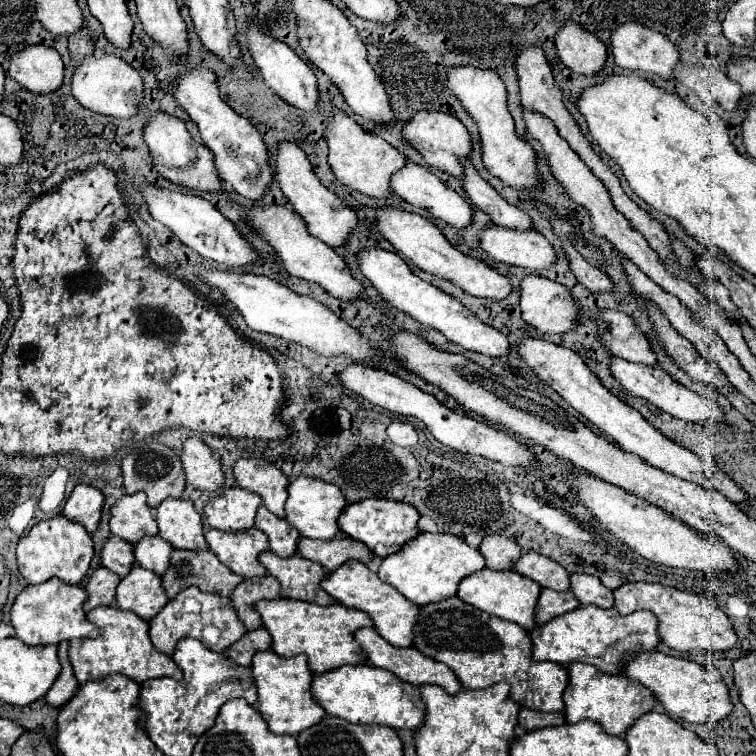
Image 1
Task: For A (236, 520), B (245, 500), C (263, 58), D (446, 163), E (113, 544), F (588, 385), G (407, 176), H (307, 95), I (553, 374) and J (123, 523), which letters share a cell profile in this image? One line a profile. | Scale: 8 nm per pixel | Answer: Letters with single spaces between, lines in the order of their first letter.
A B
C H
D
E
F I
G
J

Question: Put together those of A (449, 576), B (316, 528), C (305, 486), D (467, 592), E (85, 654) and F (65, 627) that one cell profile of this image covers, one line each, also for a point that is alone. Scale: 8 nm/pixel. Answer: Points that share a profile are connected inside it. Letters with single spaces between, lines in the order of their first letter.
A
B C
D
E
F

